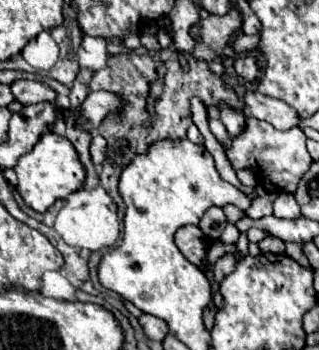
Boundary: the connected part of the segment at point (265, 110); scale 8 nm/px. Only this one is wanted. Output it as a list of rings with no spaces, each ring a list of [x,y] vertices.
[[[248,91],[244,95],[244,103],[246,103],[244,107],[246,115],[254,115],[256,119],[268,121],[278,129],[290,129],[300,123],[300,115],[296,113],[296,109],[282,103],[280,99],[266,97],[258,91]]]

